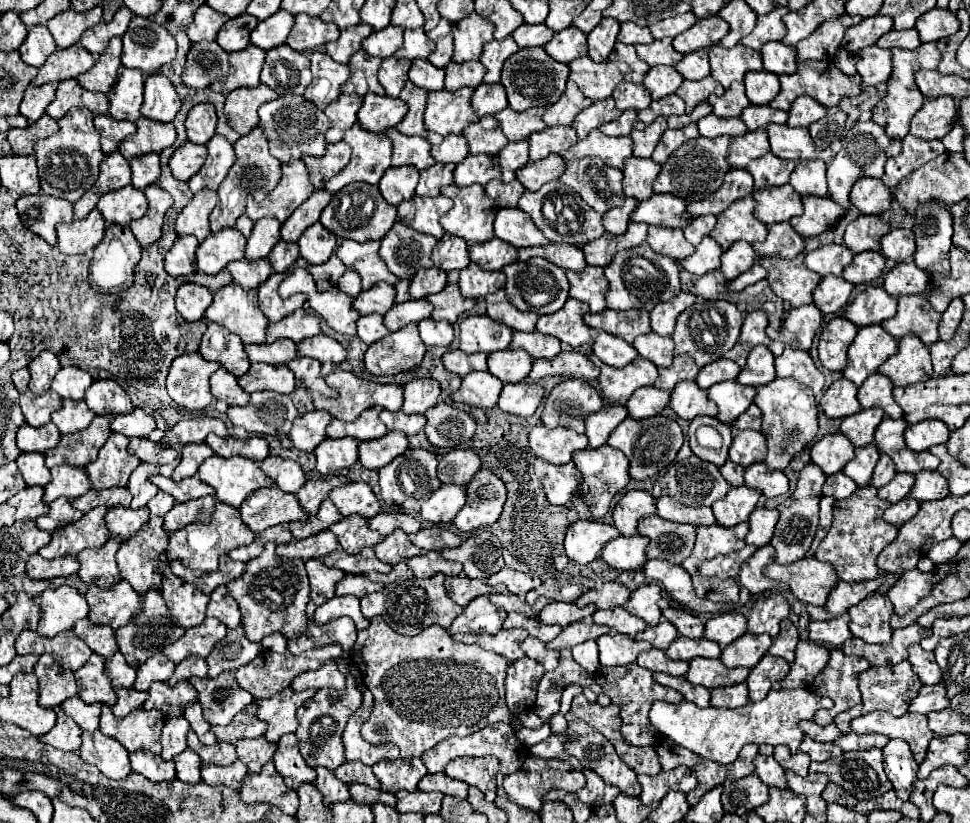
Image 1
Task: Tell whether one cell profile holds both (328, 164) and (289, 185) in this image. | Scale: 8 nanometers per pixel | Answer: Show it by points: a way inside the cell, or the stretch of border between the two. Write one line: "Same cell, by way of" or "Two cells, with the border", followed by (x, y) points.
Two cells, with the border (302, 159), (304, 161), (304, 164), (306, 165), (311, 185), (314, 185), (317, 189)

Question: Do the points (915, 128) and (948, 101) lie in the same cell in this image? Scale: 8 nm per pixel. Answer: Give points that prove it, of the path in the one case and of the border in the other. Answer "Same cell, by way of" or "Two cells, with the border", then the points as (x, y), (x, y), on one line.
Same cell, by way of (929, 111)

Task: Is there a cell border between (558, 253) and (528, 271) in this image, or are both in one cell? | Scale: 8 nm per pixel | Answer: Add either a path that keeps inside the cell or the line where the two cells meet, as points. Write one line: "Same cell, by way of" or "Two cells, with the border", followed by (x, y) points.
Two cells, with the border (519, 261), (528, 261), (530, 260), (530, 258), (542, 257), (552, 262), (552, 264), (555, 264), (556, 266), (563, 268), (566, 271)

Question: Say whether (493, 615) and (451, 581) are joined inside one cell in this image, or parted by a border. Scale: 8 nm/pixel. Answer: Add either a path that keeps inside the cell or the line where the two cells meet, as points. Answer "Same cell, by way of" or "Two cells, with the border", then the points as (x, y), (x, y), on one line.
Two cells, with the border (463, 608), (466, 608), (466, 606), (468, 606), (468, 604), (470, 604), (470, 602), (472, 602), (474, 598), (478, 598), (478, 596), (489, 597)

